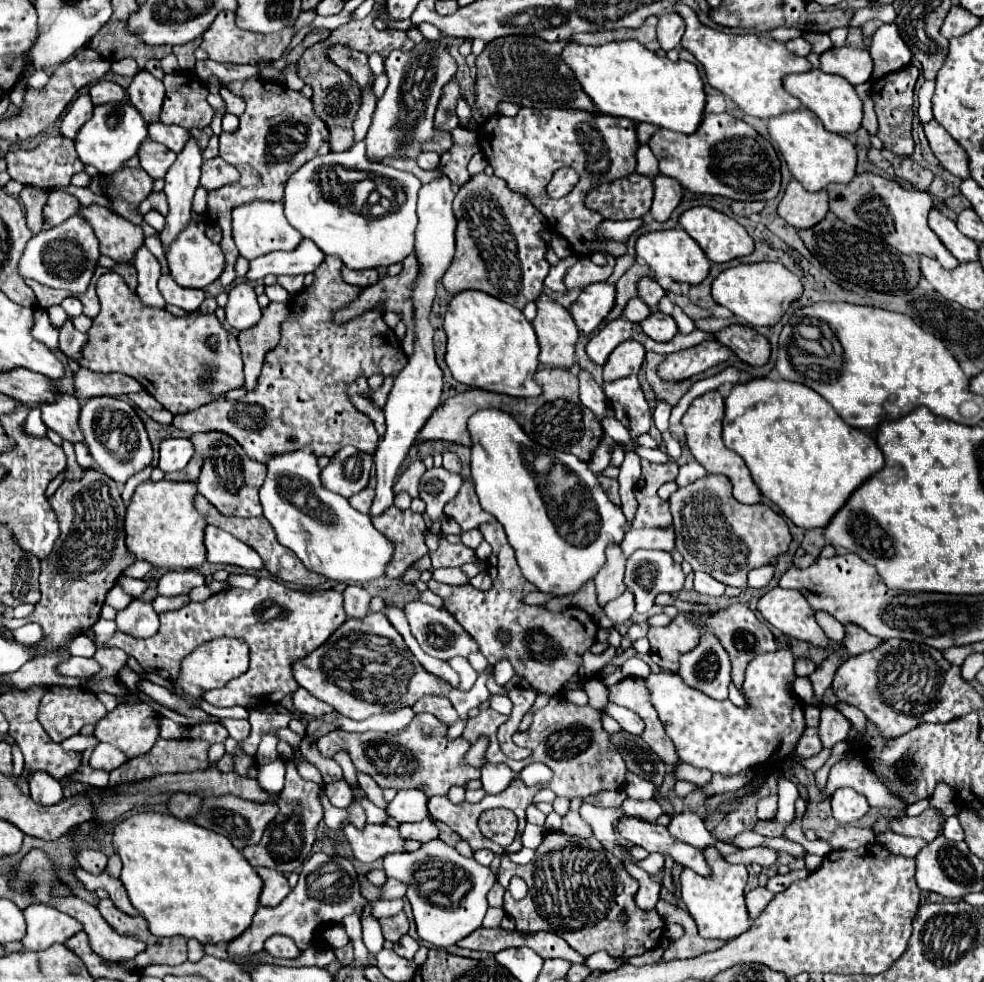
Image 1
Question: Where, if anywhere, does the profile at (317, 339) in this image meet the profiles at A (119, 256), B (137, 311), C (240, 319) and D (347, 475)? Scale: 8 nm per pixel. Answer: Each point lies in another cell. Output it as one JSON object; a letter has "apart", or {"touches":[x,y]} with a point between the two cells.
{"A":"apart","B":{"touches":[190,410]},"C":"apart","D":{"touches":[354,447]}}

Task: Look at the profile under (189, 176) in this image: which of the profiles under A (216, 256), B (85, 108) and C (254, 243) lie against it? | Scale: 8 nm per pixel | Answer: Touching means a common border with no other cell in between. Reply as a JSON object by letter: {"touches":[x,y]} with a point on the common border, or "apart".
{"A":{"touches":[179,233]},"B":"apart","C":"apart"}

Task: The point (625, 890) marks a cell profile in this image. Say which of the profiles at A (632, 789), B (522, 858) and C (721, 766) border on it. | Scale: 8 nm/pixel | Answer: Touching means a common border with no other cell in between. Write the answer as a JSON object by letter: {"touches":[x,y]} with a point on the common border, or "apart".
{"A":"apart","B":{"touches":[520,864]},"C":"apart"}

